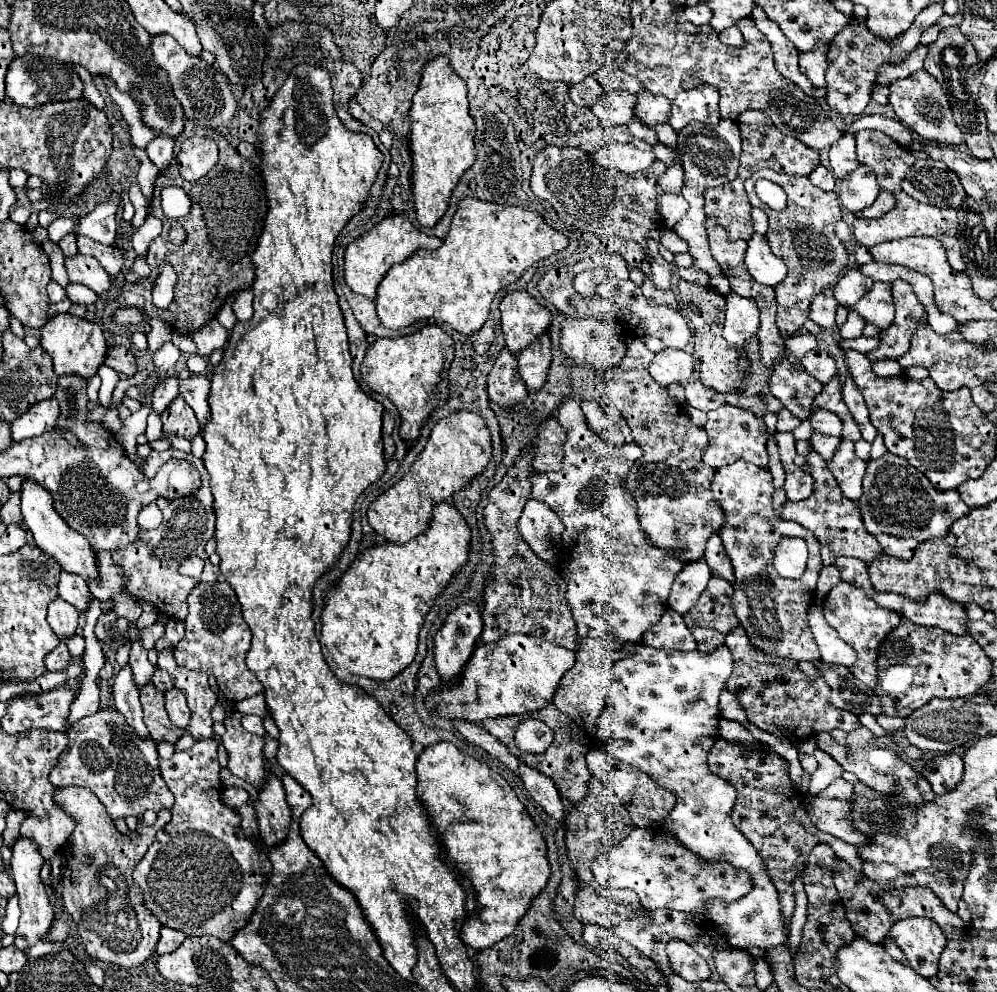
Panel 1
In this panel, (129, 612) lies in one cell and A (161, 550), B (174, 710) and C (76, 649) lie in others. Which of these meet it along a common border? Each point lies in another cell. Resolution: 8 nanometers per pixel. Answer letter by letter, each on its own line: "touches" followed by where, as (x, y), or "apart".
A: touches (132, 597)
B: apart
C: apart

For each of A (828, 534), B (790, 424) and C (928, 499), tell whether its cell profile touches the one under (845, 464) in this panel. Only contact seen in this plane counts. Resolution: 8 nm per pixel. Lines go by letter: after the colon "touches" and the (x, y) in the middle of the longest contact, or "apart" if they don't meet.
A: touches (839, 485)
B: apart
C: touches (862, 482)

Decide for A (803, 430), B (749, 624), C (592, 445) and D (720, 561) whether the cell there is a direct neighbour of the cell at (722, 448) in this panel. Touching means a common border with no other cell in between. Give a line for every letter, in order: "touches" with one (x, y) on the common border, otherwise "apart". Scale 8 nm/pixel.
A: apart
B: touches (742, 461)
C: apart
D: apart

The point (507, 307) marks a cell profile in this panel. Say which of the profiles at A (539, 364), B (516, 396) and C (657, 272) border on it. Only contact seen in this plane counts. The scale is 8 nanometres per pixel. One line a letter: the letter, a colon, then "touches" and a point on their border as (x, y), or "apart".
A: touches (532, 342)
B: touches (510, 350)
C: apart

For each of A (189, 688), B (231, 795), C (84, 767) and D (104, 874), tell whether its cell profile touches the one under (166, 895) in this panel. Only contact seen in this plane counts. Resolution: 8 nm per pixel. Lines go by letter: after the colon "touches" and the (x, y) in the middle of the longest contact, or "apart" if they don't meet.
A: touches (204, 739)
B: touches (222, 801)
C: touches (166, 783)
D: touches (138, 863)

